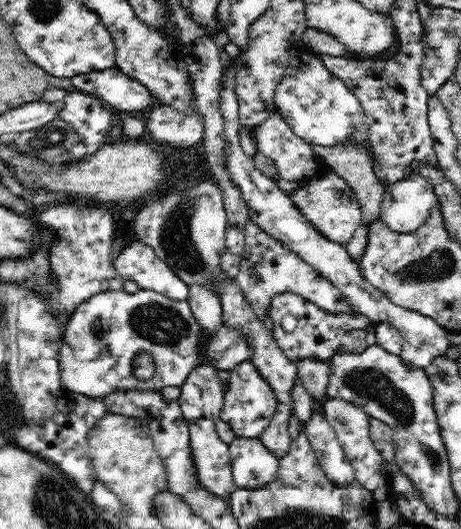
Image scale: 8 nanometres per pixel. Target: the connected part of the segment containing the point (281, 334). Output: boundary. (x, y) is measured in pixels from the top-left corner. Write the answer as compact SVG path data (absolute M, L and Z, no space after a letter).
M293 292L274 296L270 302L270 316L274 325L273 337L288 359L316 360L332 363L338 352L362 355L370 346L377 345L377 324L370 317L358 312L327 313L317 304L308 302Z

